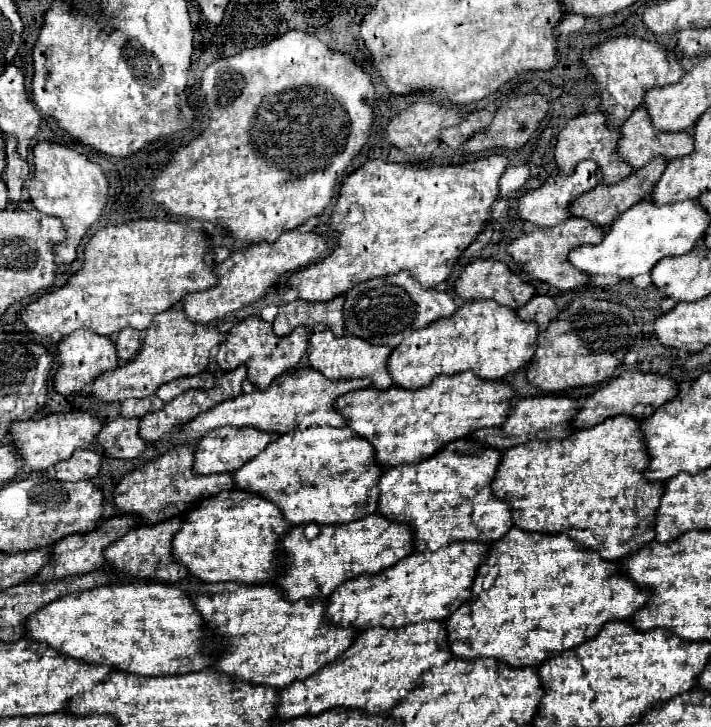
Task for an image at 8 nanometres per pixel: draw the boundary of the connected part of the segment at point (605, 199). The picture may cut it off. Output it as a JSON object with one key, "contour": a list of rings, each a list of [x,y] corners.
{"contour":[[[656,157],[652,161],[648,161],[644,167],[636,169],[632,175],[628,175],[626,179],[622,179],[616,185],[596,185],[592,191],[586,191],[584,195],[580,195],[580,199],[576,199],[576,203],[572,203],[570,211],[574,217],[584,217],[592,223],[596,223],[598,227],[608,227],[612,223],[612,219],[616,219],[620,213],[624,213],[628,207],[632,207],[634,203],[642,201],[646,195],[650,195],[650,191],[654,189],[652,179],[660,179],[662,171],[666,169],[666,159],[664,157]]]}

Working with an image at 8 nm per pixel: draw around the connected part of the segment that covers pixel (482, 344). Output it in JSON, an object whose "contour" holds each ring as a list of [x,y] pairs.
{"contour":[[[468,301],[454,315],[438,319],[428,327],[414,331],[388,357],[388,373],[392,385],[404,389],[420,389],[432,383],[440,373],[456,375],[464,371],[476,373],[480,379],[498,381],[508,373],[524,367],[536,353],[538,327],[532,321],[522,321],[516,311],[496,305],[494,301]]]}

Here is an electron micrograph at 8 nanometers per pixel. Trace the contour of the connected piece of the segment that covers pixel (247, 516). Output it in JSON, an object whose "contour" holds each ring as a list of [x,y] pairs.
{"contour":[[[242,489],[222,491],[222,495],[210,495],[208,499],[200,499],[182,515],[180,531],[172,539],[172,557],[176,563],[184,565],[192,575],[202,581],[218,583],[218,581],[236,581],[236,583],[270,583],[276,573],[276,543],[290,529],[290,525],[280,515],[280,509],[262,499],[260,495],[246,493]]]}

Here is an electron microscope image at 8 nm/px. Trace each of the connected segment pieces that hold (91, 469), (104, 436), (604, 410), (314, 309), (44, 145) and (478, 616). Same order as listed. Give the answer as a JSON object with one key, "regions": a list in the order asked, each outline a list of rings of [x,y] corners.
{"regions":[[[[90,449],[74,451],[68,461],[54,465],[54,475],[58,481],[80,481],[96,477],[100,469],[100,455]]],[[[114,417],[102,425],[98,433],[98,445],[110,457],[134,459],[144,451],[146,441],[138,437],[138,419]]],[[[627,370],[586,397],[586,405],[582,409],[578,409],[576,417],[572,419],[572,429],[586,429],[612,415],[624,415],[624,413],[630,415],[632,419],[640,421],[640,419],[652,415],[660,405],[668,403],[668,399],[674,399],[676,395],[678,395],[676,383],[670,381],[668,377],[660,377],[660,375],[639,370]]],[[[344,297],[330,299],[328,303],[308,303],[302,299],[290,301],[280,307],[272,327],[276,335],[288,335],[294,327],[314,327],[316,323],[324,323],[332,329],[334,335],[344,335],[344,321],[342,321],[342,305]]],[[[40,141],[34,147],[34,175],[28,181],[26,189],[34,209],[62,219],[66,239],[54,245],[54,255],[64,263],[72,263],[76,259],[76,249],[86,229],[100,219],[100,213],[106,205],[108,199],[106,175],[96,163],[88,161],[86,155],[58,143]]],[[[512,527],[502,539],[490,545],[478,577],[486,577],[494,565],[500,569],[492,587],[478,591],[478,595],[462,603],[444,621],[448,639],[452,641],[452,655],[458,659],[492,657],[510,667],[536,667],[542,661],[596,637],[604,623],[612,619],[630,619],[650,597],[646,589],[640,589],[630,579],[618,575],[616,563],[604,561],[598,555],[592,555],[592,551],[584,551],[584,547],[576,545],[568,535],[544,535]]]]}

